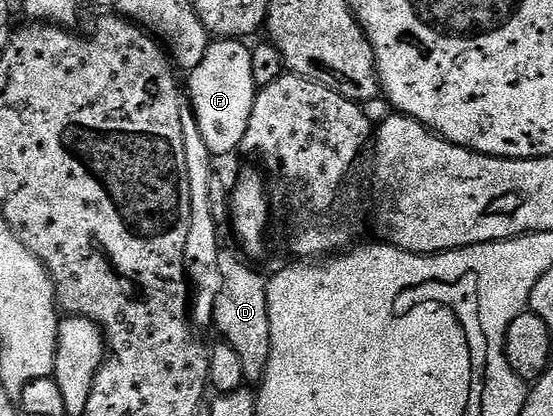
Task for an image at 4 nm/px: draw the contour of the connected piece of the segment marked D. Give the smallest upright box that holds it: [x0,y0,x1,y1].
[213,247,272,386]

